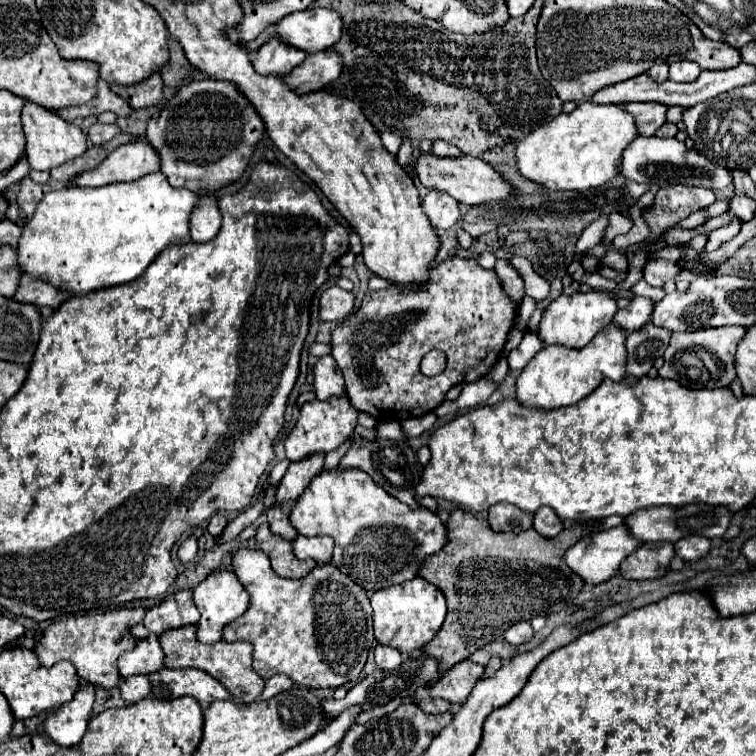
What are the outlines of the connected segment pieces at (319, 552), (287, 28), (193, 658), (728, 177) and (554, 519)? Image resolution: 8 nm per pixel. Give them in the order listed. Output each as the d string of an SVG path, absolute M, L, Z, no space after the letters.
M299 535L293 541L293 553L297 559L315 559L319 565L325 565L333 557L333 539Z
M315 7L287 15L277 23L279 39L307 53L331 49L335 41L339 41L341 31L343 31L341 15L325 7Z
M187 625L187 627L181 627L181 629L165 631L159 637L159 643L165 651L165 667L169 667L169 669L179 669L179 667L203 669L209 675L213 675L217 681L221 681L235 699L243 697L243 703L257 701L263 687L265 687L265 681L251 667L253 647L247 641L237 641L237 643L219 641L219 643L213 643L213 645L203 645L195 637L195 625Z
M637 137L629 147L623 151L621 157L621 175L633 179L637 183L645 183L651 191L661 187L687 183L691 187L707 187L711 191L725 189L733 183L733 175L729 169L713 165L705 155L695 149L687 149L685 143L677 139L659 139L659 137Z
M541 507L535 513L533 529L543 537L555 537L555 535L559 535L563 531L563 523L561 523L561 519L555 515L555 511L551 507Z

